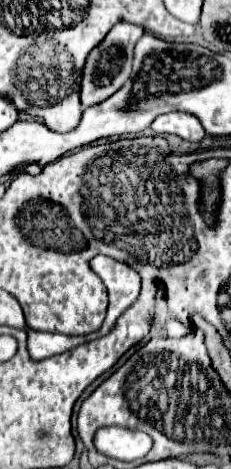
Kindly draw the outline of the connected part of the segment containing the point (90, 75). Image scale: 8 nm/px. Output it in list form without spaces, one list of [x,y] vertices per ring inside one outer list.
[[[119,22],[107,38],[89,54],[85,68],[83,68],[83,80],[81,80],[81,104],[83,108],[95,106],[103,100],[107,100],[111,94],[115,94],[125,80],[131,76],[131,62],[133,62],[133,48],[137,40],[143,36],[143,28],[129,24],[129,22]]]

